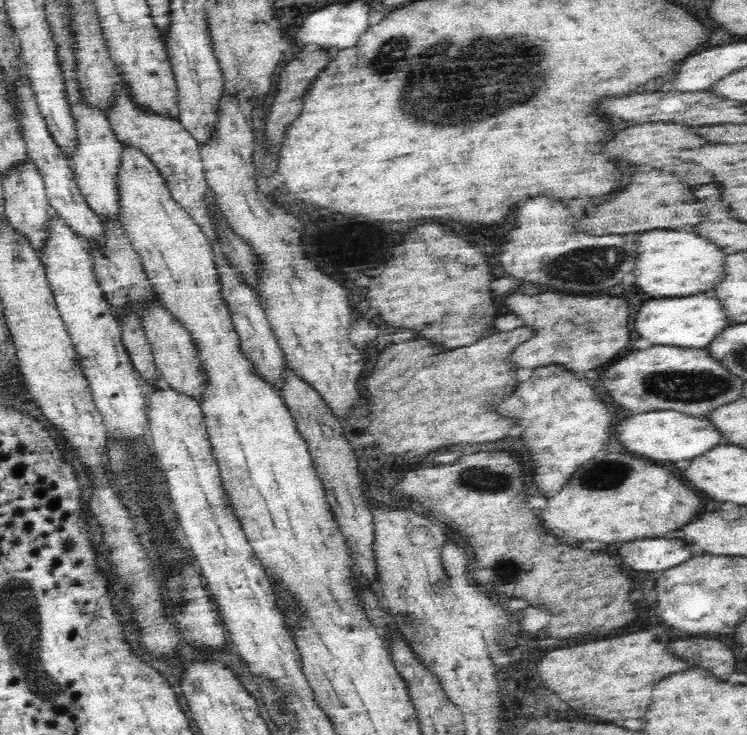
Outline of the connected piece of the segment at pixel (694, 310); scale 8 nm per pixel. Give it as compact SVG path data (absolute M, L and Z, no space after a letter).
M707 292L694 294L694 296L682 296L682 298L658 298L658 300L646 300L636 312L632 320L632 332L654 344L654 346L673 346L678 349L691 348L702 349L714 334L718 334L728 322L724 320L724 313L720 312L720 303L710 297Z

